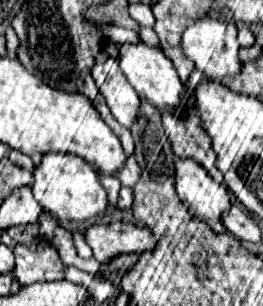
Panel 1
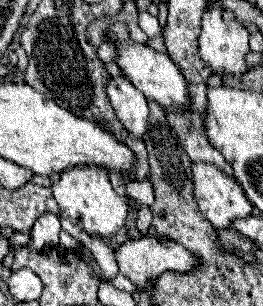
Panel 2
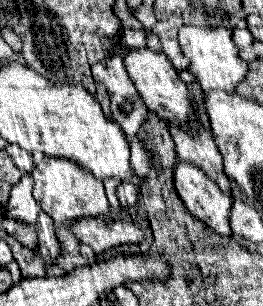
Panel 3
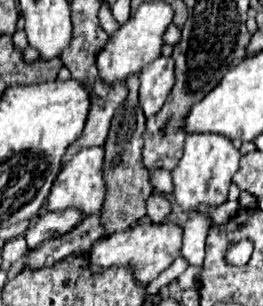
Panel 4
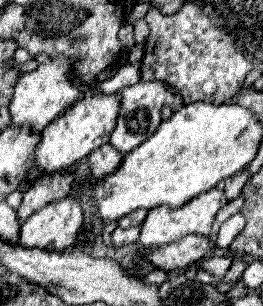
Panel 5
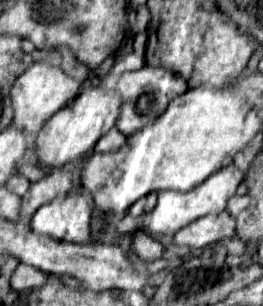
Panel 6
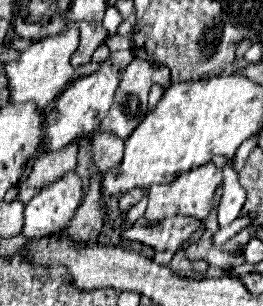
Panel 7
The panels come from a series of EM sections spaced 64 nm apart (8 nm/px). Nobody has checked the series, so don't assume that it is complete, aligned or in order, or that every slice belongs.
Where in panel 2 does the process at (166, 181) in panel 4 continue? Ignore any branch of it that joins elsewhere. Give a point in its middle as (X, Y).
(141, 193)

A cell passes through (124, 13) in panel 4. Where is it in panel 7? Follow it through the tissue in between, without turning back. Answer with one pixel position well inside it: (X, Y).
(111, 22)

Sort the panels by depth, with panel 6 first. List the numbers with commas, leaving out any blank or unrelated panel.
6, 5, 7, 3, 1, 2, 4

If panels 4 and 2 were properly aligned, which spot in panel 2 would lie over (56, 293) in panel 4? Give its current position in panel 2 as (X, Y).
(252, 297)

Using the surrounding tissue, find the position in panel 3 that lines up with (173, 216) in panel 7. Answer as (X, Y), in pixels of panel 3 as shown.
(83, 211)

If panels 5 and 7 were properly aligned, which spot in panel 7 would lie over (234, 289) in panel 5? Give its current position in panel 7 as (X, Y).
(237, 262)

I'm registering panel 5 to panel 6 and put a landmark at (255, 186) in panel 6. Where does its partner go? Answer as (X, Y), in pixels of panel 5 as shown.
(244, 205)

